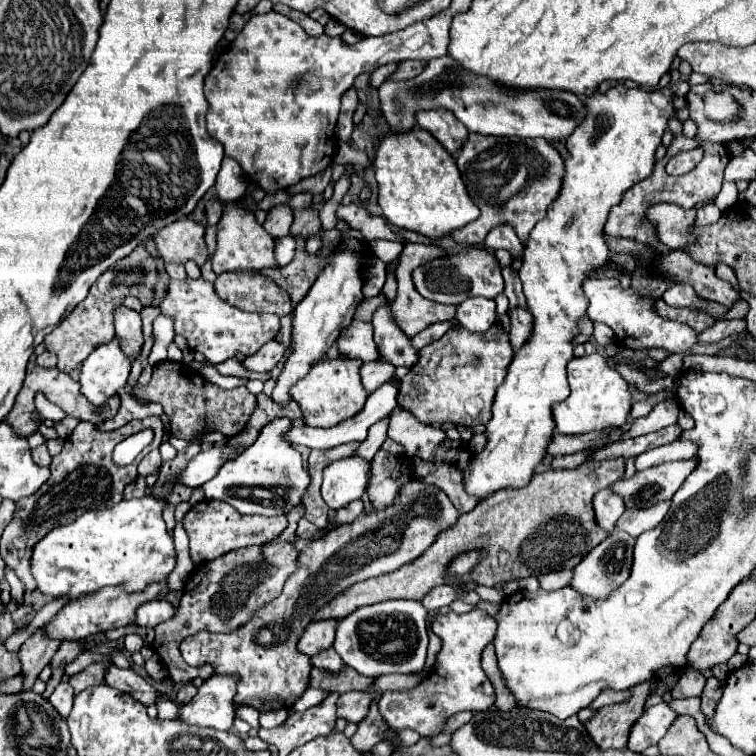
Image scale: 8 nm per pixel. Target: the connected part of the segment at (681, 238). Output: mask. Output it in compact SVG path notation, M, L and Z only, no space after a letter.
M654 203L644 219L656 229L656 237L670 249L682 249L696 243L690 229L696 225L696 209L682 209L674 203Z

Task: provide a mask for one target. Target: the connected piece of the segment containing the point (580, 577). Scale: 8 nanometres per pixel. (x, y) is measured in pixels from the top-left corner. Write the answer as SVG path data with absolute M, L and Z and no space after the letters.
M618 529L612 531L600 545L596 545L574 567L572 587L576 591L580 591L582 595L592 595L594 599L604 599L606 595L610 595L610 591L614 591L614 587L618 587L620 583L624 583L628 579L630 567L632 567L632 549L634 549L634 537L630 537Z

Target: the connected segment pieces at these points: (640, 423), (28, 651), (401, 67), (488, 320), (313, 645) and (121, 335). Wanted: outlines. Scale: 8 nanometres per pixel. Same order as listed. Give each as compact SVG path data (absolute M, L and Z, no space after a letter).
M662 401L646 417L634 419L632 427L626 431L626 435L620 437L620 441L622 439L634 439L634 437L640 437L646 433L654 433L666 425L672 425L672 423L676 423L678 413L680 413L680 407L676 401Z
M42 629L34 631L32 637L20 647L18 659L22 663L22 677L24 677L24 687L22 691L30 691L34 681L38 679L40 671L50 663L54 657L56 649L60 643L50 643L50 639L42 639Z
M400 61L396 73L392 75L392 79L416 77L416 75L420 75L424 71L424 67L426 67L426 61Z
M470 297L456 307L454 319L468 331L488 331L496 321L496 303L486 297Z
M312 621L298 641L298 651L314 657L316 653L330 649L334 643L334 623L338 621Z
M122 305L114 313L114 323L116 323L116 335L118 335L118 341L120 341L120 349L128 357L138 359L140 353L142 353L142 345L144 345L140 315Z

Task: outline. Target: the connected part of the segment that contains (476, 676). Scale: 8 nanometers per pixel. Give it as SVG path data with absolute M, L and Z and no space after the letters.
M482 609L470 613L438 615L432 631L442 639L434 671L430 671L416 687L404 691L384 691L380 699L380 713L392 729L414 729L420 737L434 737L442 733L448 717L460 711L486 711L494 703L494 689L480 667L482 649L494 639L496 619Z

